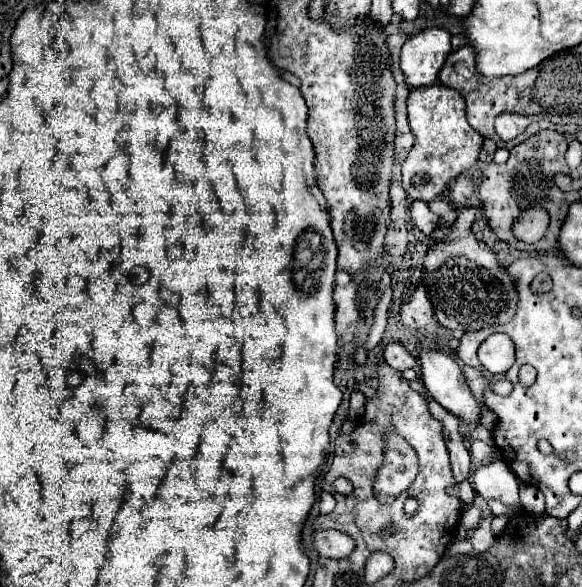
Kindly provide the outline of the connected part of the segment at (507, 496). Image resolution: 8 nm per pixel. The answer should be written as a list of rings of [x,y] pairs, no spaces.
[[[495,460],[485,466],[479,466],[473,472],[473,482],[475,482],[477,494],[483,496],[485,500],[497,498],[511,510],[517,510],[521,506],[519,480],[503,460]]]

